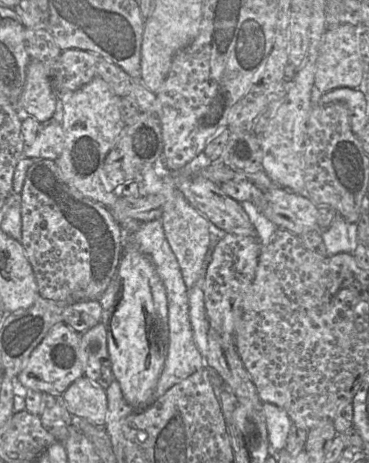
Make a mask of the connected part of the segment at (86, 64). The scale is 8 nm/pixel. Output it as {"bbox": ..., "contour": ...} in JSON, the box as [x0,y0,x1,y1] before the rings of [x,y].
{"bbox":[50,49,158,118],"contour":[[[80,49],[63,50],[50,69],[51,86],[54,94],[59,99],[66,93],[80,89],[97,77],[103,79],[118,97],[131,96],[136,100],[140,111],[155,114],[158,118],[158,100],[156,94],[145,86],[142,79],[128,75],[118,65],[98,54]]]}

